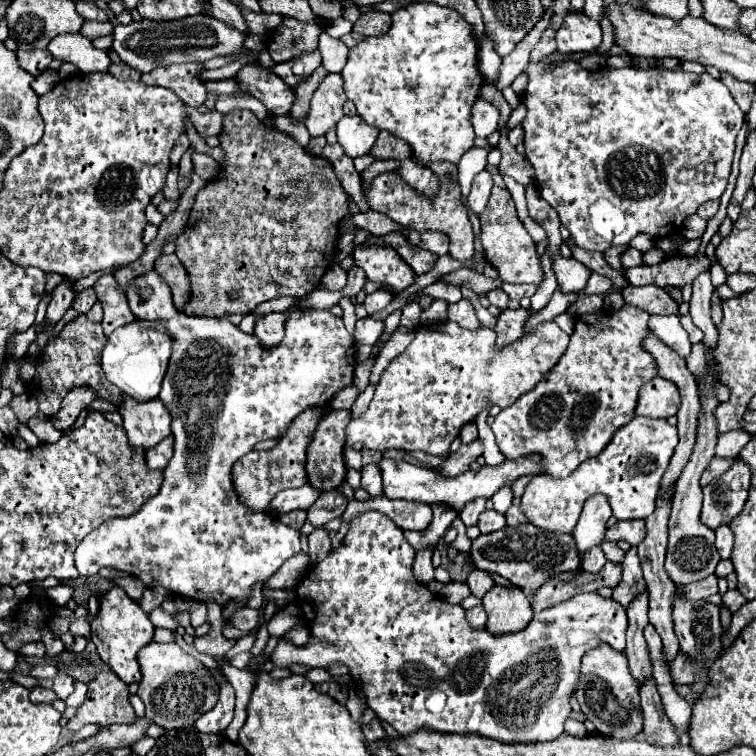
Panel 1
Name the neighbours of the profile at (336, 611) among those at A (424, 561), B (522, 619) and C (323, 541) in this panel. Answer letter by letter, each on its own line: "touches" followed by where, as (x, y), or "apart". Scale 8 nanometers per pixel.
A: touches (413, 573)
B: touches (509, 633)
C: touches (323, 559)

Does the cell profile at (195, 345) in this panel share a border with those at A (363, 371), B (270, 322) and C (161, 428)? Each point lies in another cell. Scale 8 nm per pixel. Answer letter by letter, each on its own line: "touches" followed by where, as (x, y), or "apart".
A: touches (353, 373)
B: touches (279, 341)
C: touches (169, 413)

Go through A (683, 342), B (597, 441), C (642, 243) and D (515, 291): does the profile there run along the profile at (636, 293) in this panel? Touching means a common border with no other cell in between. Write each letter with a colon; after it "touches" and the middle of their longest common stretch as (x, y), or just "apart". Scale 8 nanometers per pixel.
A: touches (664, 314)
B: touches (638, 307)
C: apart
D: apart

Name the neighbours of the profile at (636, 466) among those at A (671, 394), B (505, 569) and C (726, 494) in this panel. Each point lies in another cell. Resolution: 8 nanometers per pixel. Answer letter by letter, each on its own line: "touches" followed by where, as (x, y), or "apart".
A: touches (651, 417)
B: touches (549, 530)
C: apart

